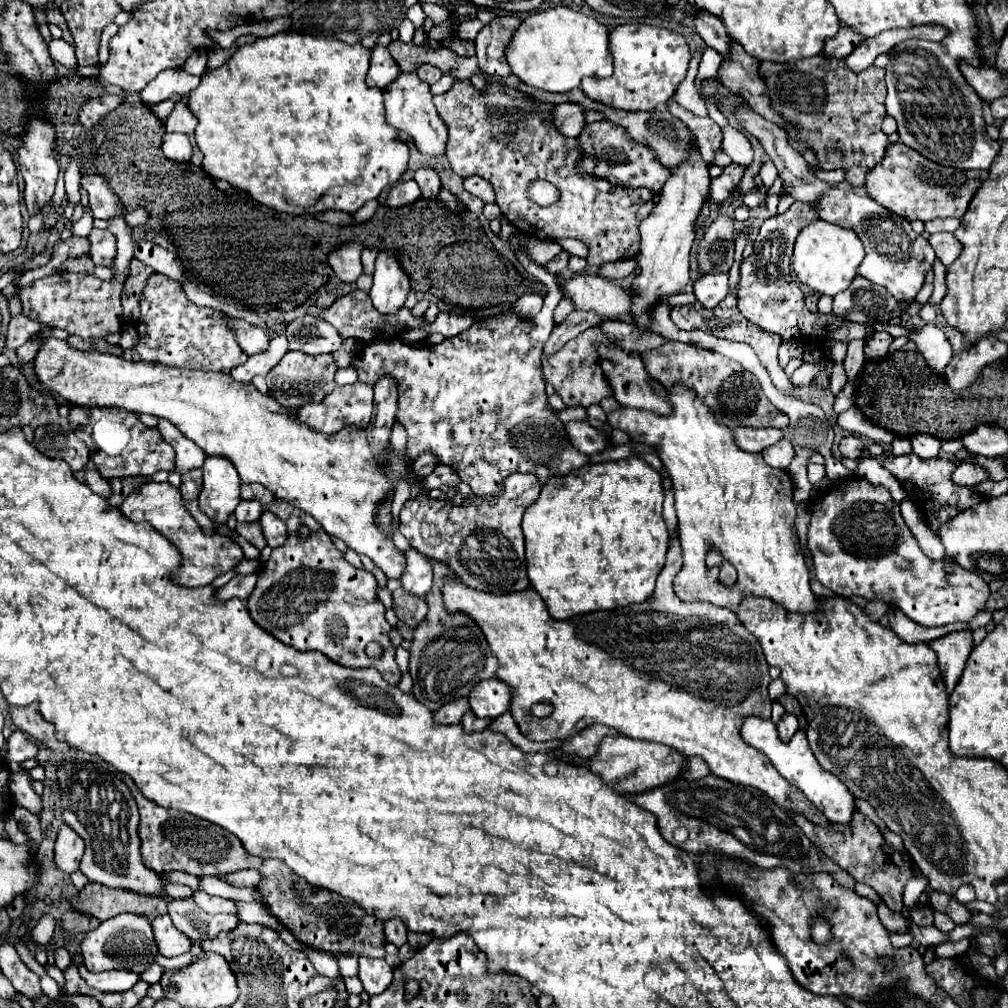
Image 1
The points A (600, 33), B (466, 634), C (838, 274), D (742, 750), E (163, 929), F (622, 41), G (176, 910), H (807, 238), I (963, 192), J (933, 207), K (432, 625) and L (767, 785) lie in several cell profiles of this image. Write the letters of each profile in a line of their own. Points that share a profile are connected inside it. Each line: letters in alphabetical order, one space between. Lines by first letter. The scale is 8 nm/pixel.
A
B K
C H
D L
E
F
G
I J

